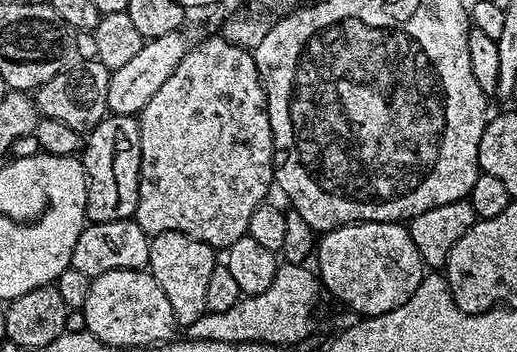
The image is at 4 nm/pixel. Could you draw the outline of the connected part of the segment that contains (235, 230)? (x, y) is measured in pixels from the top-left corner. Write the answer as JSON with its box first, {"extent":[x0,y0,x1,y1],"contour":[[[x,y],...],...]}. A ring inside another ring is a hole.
{"extent":[135,34,275,250],"contour":[[[213,34],[206,40],[198,39],[189,53],[175,66],[171,78],[159,86],[159,90],[147,102],[147,106],[139,113],[139,146],[141,147],[141,169],[139,170],[139,202],[135,219],[143,231],[156,234],[165,231],[182,232],[199,242],[207,243],[214,250],[224,250],[243,238],[249,230],[251,214],[261,204],[266,203],[269,187],[275,184],[275,169],[273,166],[273,135],[271,122],[265,109],[265,87],[257,76],[257,67],[253,61],[253,53],[248,48],[231,46],[220,34]]]}

